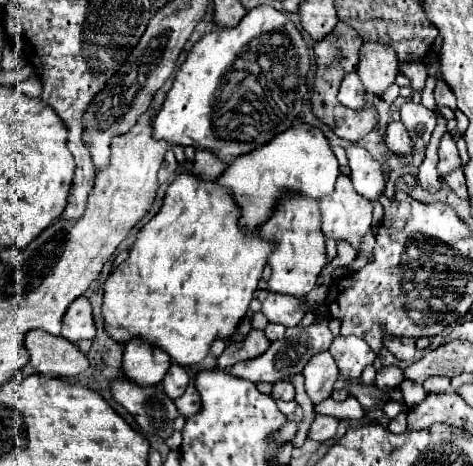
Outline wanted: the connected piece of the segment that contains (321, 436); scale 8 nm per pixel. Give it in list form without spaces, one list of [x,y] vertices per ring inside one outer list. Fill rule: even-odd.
[[[318,415],[318,417],[314,419],[314,423],[310,425],[308,435],[310,435],[312,439],[324,443],[324,441],[334,439],[338,425],[340,425],[340,419],[336,419],[336,417],[330,417],[330,415]]]

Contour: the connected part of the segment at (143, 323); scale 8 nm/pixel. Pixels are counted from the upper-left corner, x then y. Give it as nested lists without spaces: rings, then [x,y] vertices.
[[[192,171],[178,173],[176,179],[172,181],[172,185],[168,187],[166,195],[164,195],[164,203],[160,207],[160,211],[138,231],[138,237],[136,237],[136,241],[134,241],[134,245],[130,249],[128,259],[124,263],[120,263],[110,273],[110,277],[104,283],[102,315],[104,315],[106,331],[110,333],[110,337],[116,339],[116,341],[120,341],[120,343],[130,341],[132,337],[144,337],[144,339],[156,343],[158,347],[162,347],[172,357],[172,361],[176,361],[178,365],[194,365],[194,363],[200,363],[208,355],[208,347],[210,347],[210,343],[214,339],[230,337],[236,331],[236,325],[240,323],[240,319],[246,315],[248,303],[252,301],[252,293],[258,287],[258,281],[262,277],[262,269],[266,267],[266,259],[270,257],[270,251],[274,251],[274,243],[266,243],[266,239],[260,237],[260,231],[258,229],[254,229],[254,231],[248,233],[244,227],[240,227],[240,213],[242,213],[242,209],[238,211],[238,203],[234,199],[234,193],[230,189],[218,185],[218,181],[202,179],[196,173],[192,173]]]

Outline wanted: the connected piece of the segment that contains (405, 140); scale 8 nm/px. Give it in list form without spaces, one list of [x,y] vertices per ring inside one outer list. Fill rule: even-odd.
[[[400,121],[388,123],[386,133],[384,133],[384,143],[394,155],[410,155],[410,151],[414,151],[412,139]]]

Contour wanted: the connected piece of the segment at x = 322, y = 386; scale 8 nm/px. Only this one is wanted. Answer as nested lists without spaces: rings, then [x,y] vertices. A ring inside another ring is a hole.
[[[322,351],[314,355],[304,367],[304,379],[306,379],[306,393],[312,399],[312,403],[320,403],[332,395],[334,383],[340,377],[338,365],[332,359],[328,351]]]

